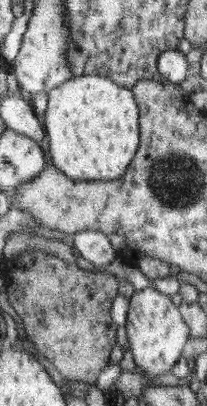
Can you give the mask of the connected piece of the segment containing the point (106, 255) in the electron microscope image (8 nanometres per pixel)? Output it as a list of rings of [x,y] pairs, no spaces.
[[[94,230],[74,234],[73,249],[80,261],[91,267],[105,266],[119,255],[109,236]]]

